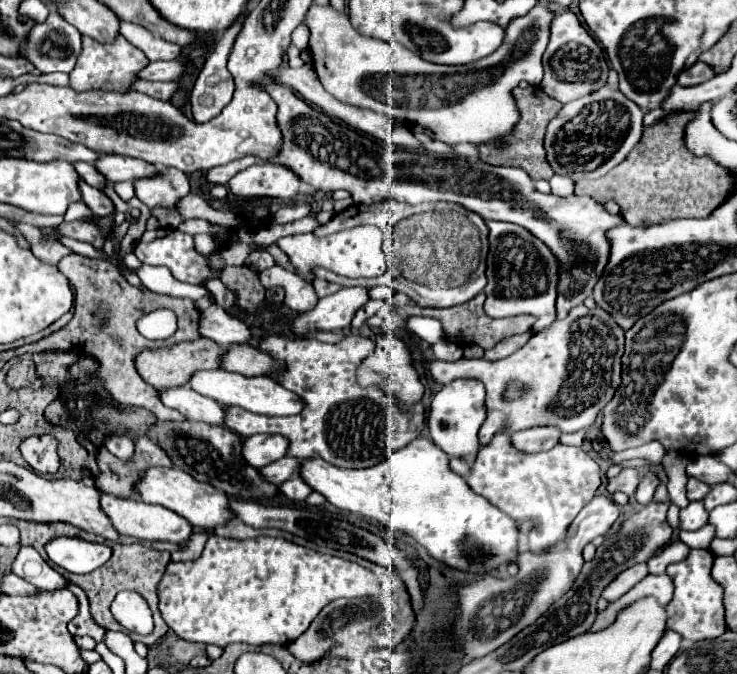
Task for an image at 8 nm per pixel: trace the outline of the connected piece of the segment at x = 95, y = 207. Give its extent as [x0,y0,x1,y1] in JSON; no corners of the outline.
[79,179,113,217]

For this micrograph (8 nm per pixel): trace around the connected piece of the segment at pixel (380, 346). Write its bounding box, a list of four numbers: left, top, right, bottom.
[359,335,423,403]

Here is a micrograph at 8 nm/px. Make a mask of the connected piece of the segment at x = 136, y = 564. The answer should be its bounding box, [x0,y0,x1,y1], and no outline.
[65,535,169,646]

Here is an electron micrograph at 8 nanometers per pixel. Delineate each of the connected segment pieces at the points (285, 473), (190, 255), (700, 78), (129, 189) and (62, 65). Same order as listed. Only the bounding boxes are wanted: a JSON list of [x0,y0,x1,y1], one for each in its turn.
[[259,457,299,485],[135,229,219,285],[677,61,715,87],[113,181,135,203],[19,11,81,73]]

